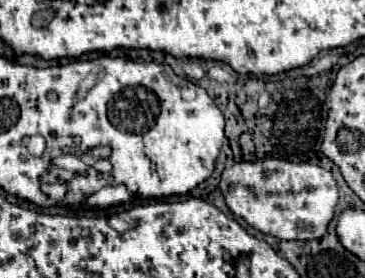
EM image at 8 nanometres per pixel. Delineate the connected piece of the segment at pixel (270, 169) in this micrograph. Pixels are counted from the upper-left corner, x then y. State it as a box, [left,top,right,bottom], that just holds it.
[220,159,338,241]

